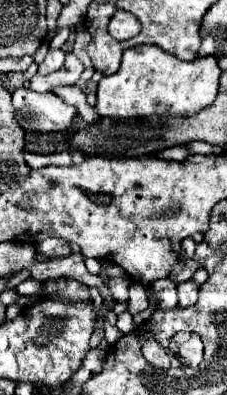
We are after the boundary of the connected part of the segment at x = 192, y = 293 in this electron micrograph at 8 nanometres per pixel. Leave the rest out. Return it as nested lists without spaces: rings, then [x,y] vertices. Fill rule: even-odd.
[[[187,279],[187,281],[177,285],[177,291],[179,291],[179,305],[181,307],[189,307],[189,305],[193,305],[197,301],[199,285],[193,279]]]

